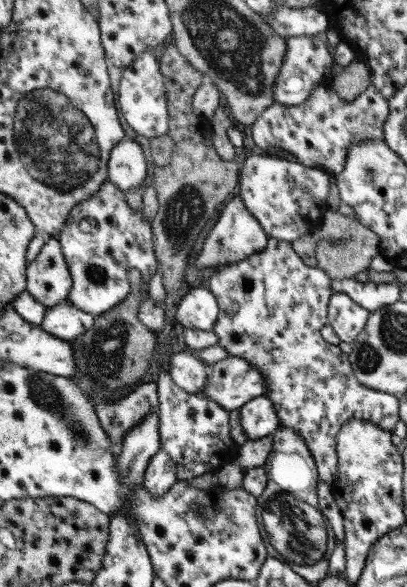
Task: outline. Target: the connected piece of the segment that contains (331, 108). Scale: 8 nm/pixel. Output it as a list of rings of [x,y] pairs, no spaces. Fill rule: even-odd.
[[[329,80],[318,82],[310,90],[307,98],[298,105],[285,106],[280,103],[272,103],[254,120],[250,125],[250,135],[256,147],[265,152],[269,149],[278,149],[294,155],[300,165],[329,171],[337,174],[344,167],[346,160],[346,150],[349,145],[364,141],[369,138],[383,139],[383,123],[388,115],[387,100],[380,95],[380,92],[372,85],[368,84],[360,95],[357,95],[352,101],[341,100],[341,97],[330,86]]]

